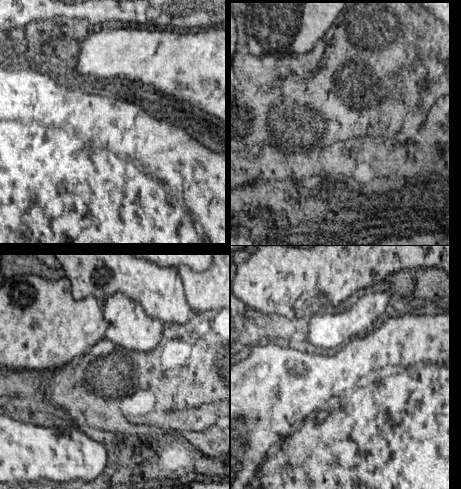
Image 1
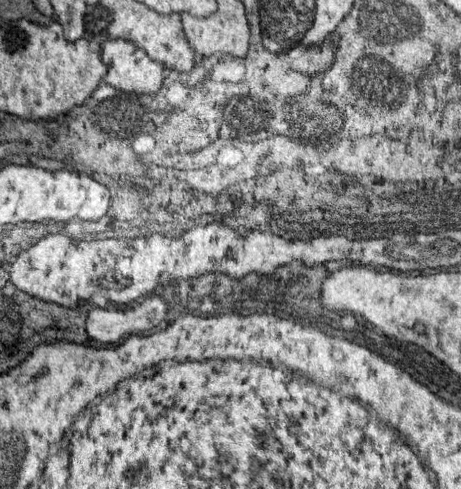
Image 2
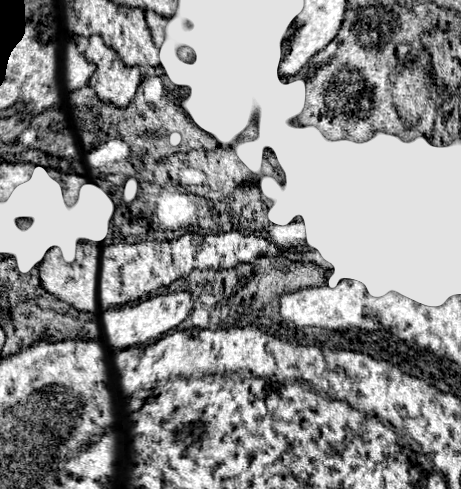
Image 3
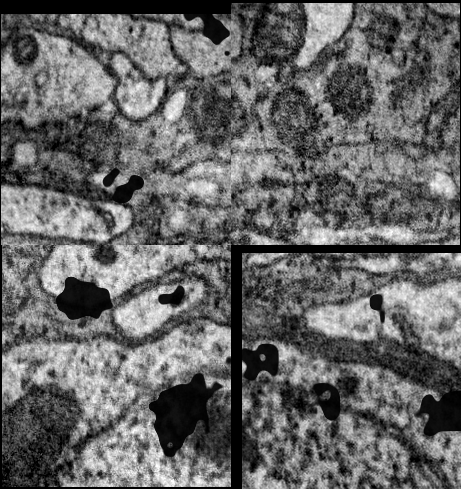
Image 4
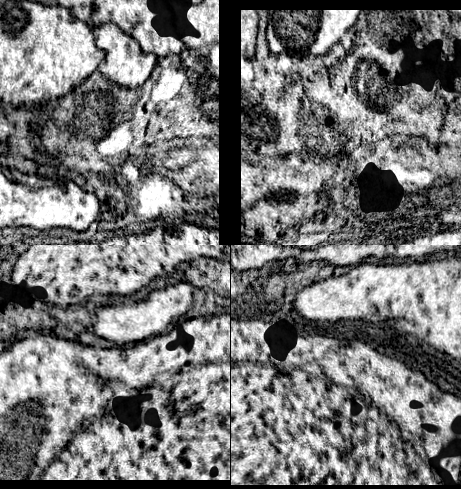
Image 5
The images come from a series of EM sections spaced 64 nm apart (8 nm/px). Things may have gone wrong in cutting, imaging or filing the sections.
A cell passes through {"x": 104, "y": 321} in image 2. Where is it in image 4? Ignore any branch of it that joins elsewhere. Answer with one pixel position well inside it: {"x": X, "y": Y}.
{"x": 148, "y": 312}

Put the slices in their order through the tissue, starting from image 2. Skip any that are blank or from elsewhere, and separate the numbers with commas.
2, 1, 5, 3, 4

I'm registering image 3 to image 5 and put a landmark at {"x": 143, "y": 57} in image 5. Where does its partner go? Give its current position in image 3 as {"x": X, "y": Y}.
{"x": 128, "y": 69}

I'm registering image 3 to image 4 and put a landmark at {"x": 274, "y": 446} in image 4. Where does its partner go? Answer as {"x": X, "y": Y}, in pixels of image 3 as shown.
{"x": 254, "y": 438}

